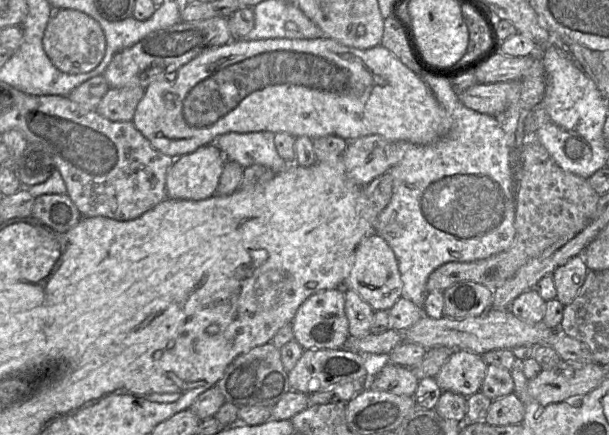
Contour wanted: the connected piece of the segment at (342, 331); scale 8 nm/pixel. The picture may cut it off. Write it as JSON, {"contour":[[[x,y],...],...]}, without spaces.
{"contour":[[[344,288],[328,289],[311,295],[299,306],[292,323],[294,339],[304,350],[346,347],[350,336],[345,314]]]}

